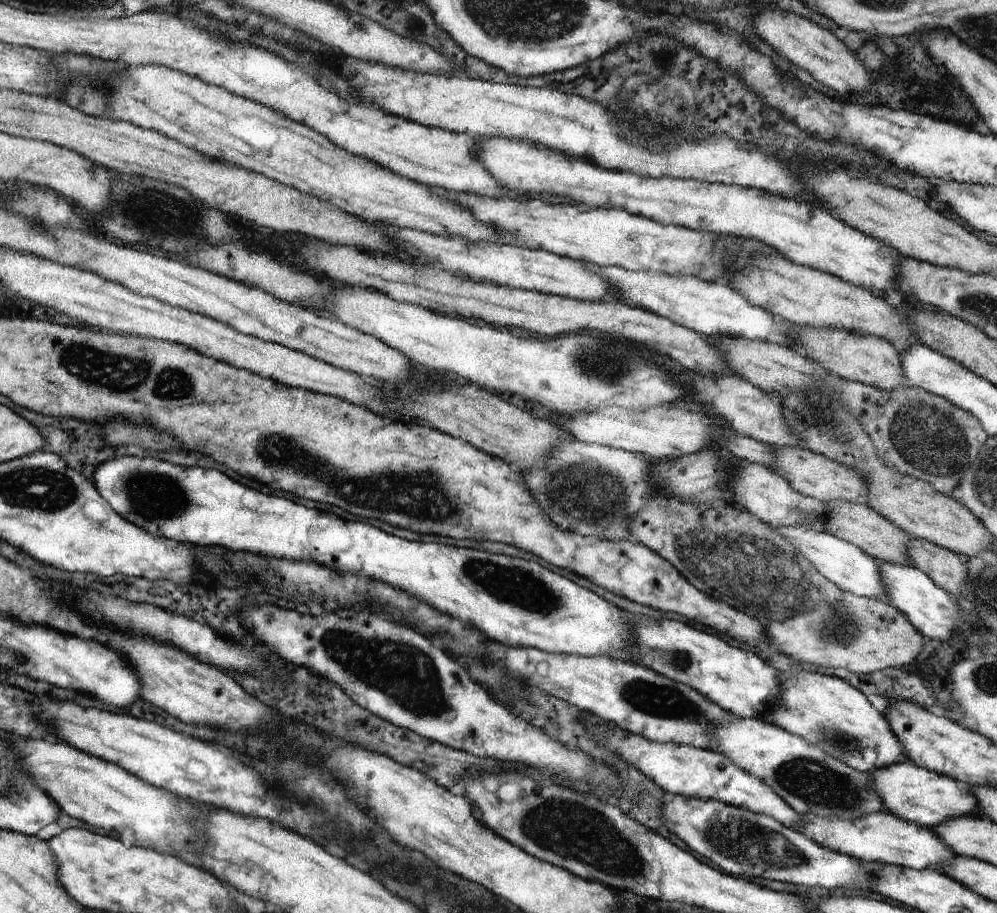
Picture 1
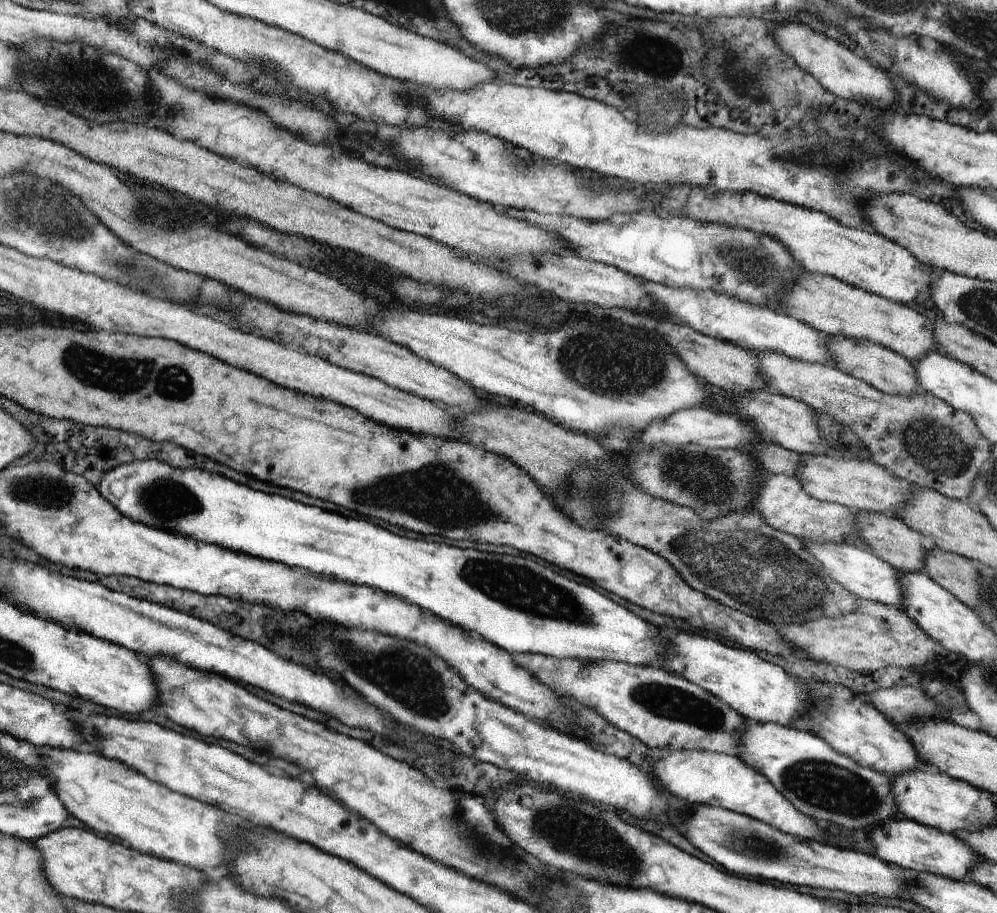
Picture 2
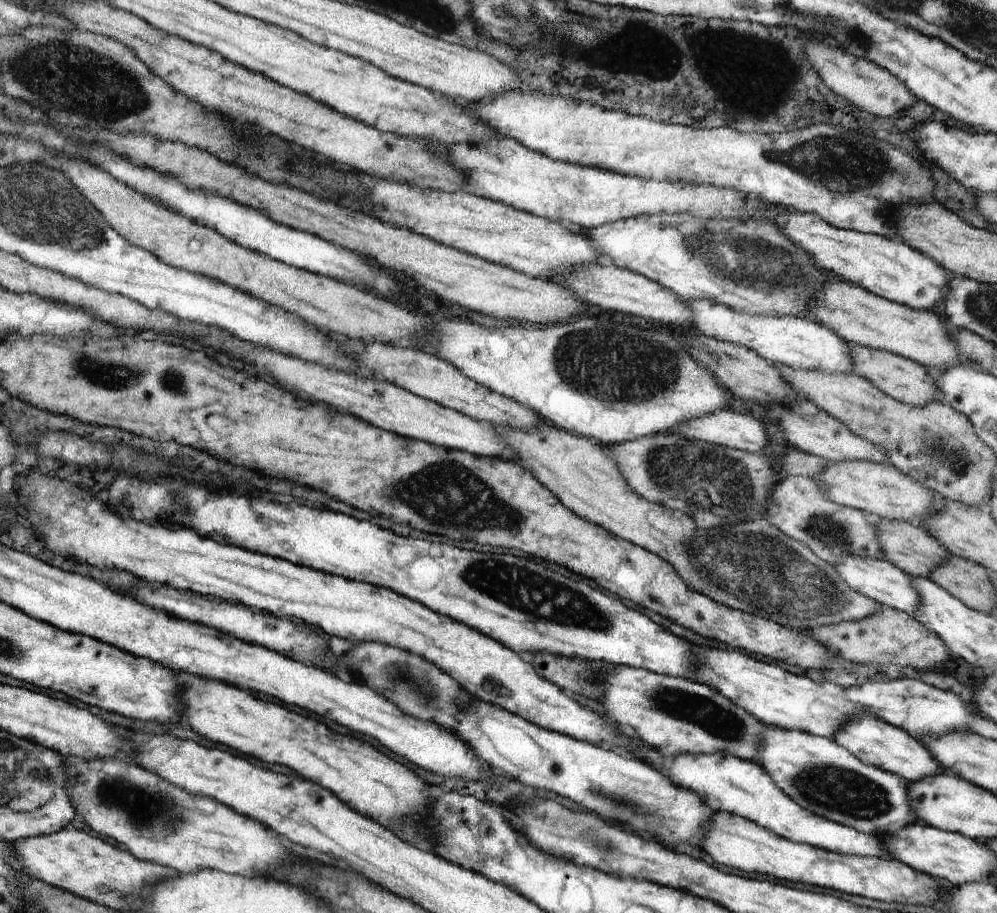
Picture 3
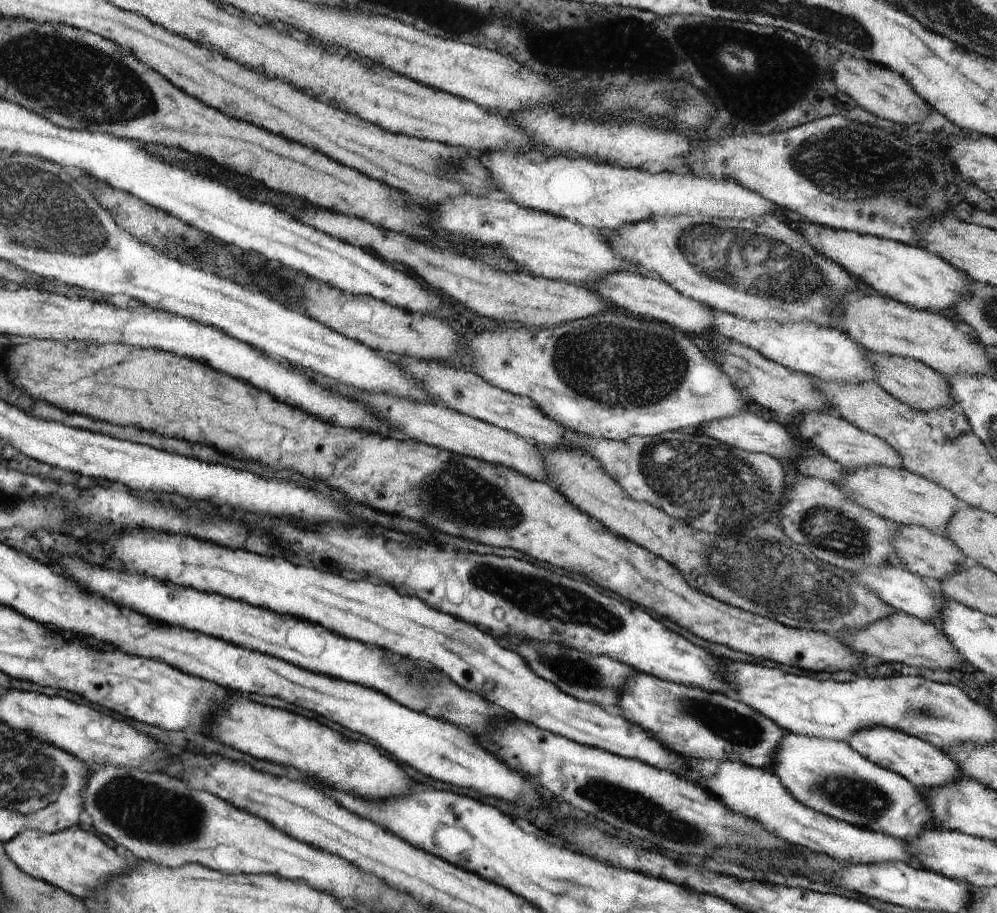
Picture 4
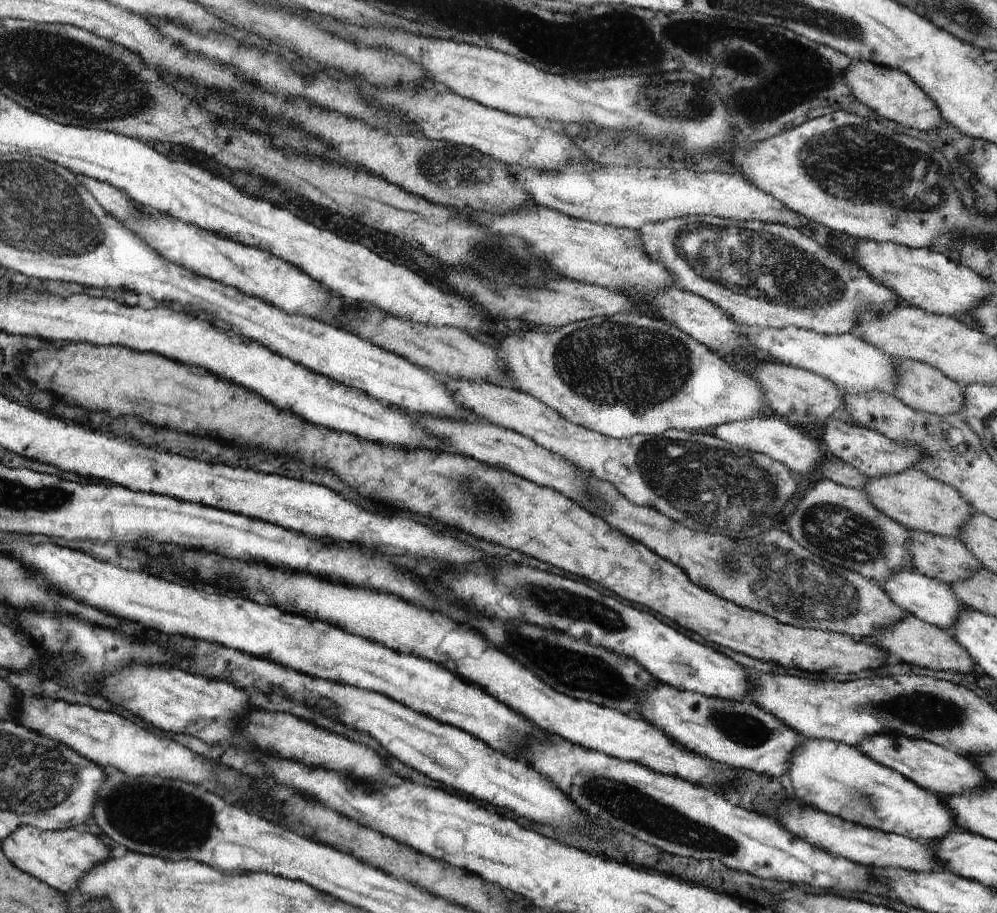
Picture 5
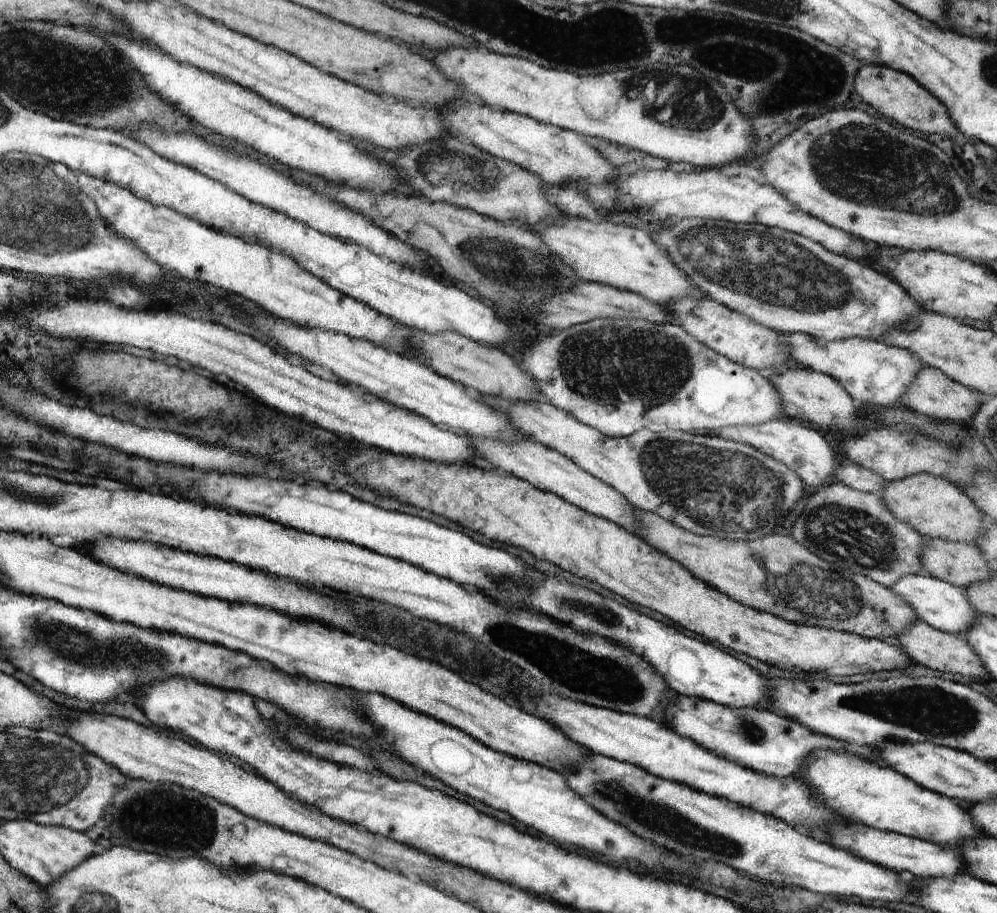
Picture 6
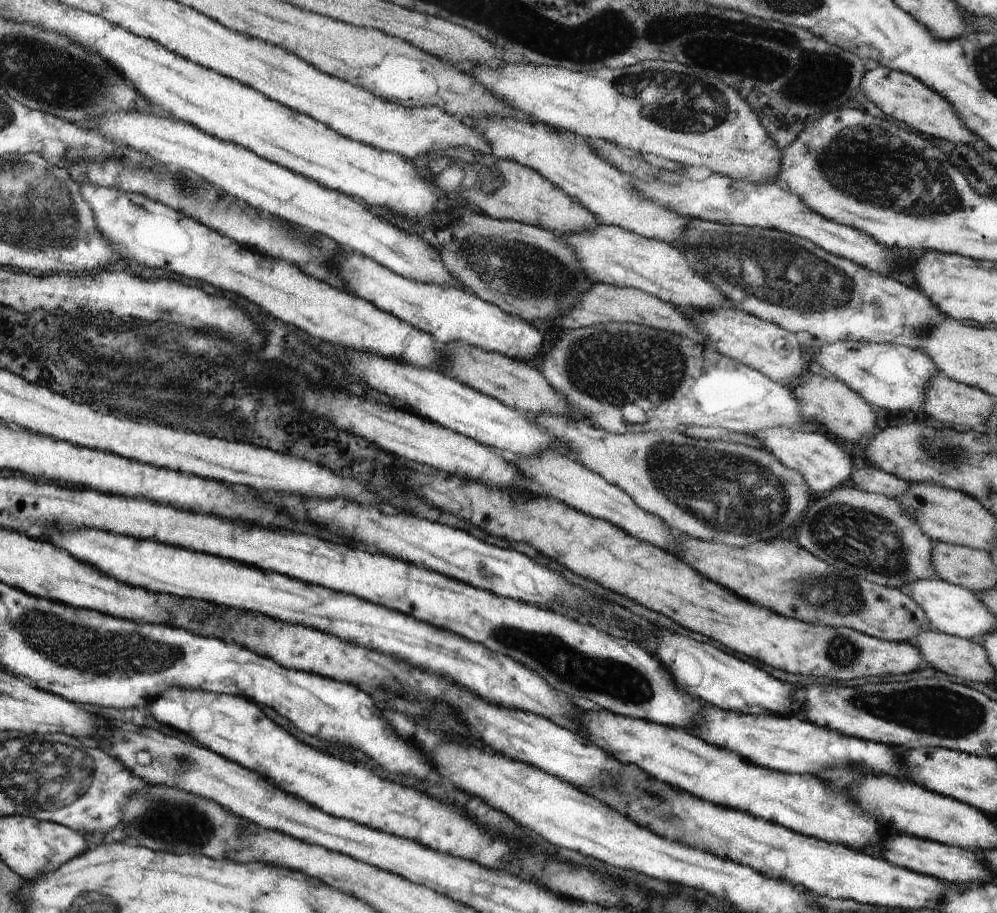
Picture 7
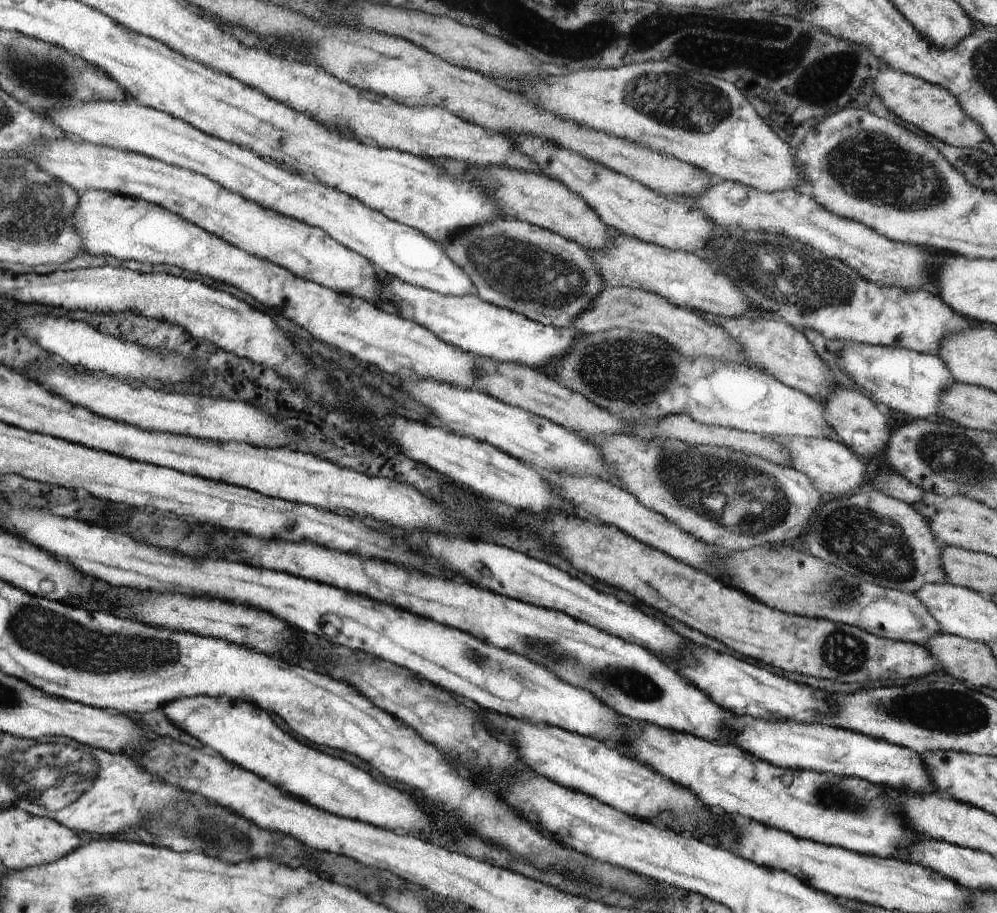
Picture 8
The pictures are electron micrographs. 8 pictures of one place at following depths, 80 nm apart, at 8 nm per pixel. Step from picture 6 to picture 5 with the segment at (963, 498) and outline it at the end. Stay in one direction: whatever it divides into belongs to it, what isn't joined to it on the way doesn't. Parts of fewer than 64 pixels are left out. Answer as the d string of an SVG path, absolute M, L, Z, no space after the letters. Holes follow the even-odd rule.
M914 467L899 473L866 478L862 490L872 506L886 516L909 531L919 530L961 540L961 526L969 519L972 508L955 488L930 478L925 472Z

